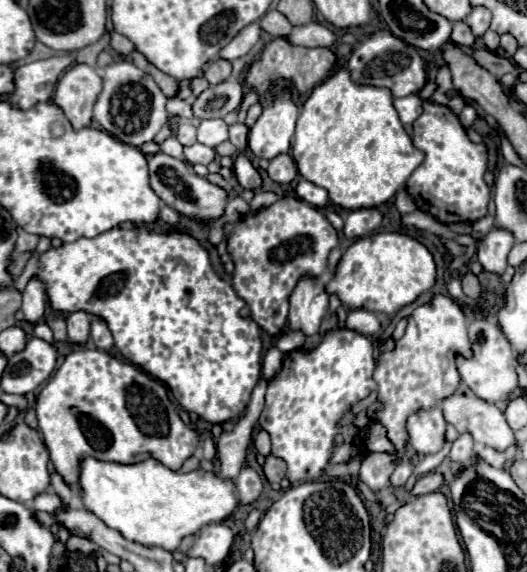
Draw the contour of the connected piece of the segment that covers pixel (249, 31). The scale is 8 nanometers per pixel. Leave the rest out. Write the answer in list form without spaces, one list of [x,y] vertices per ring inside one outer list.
[[[250,23],[250,25],[246,25],[246,27],[220,51],[220,57],[234,61],[234,59],[246,55],[246,53],[256,45],[256,41],[260,39],[260,33],[262,33],[260,23]]]

